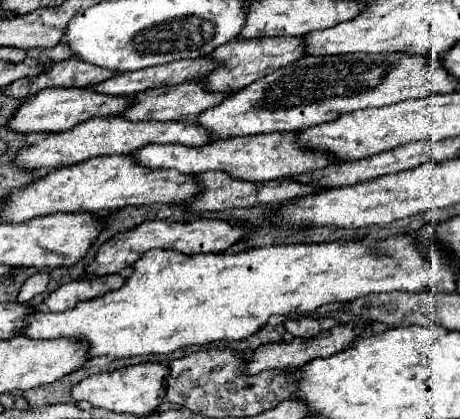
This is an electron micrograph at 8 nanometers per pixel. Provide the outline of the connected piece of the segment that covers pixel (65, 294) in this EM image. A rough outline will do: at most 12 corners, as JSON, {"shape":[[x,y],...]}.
{"shape":[[120,274],[62,284],[44,302],[64,312],[124,286]]}

